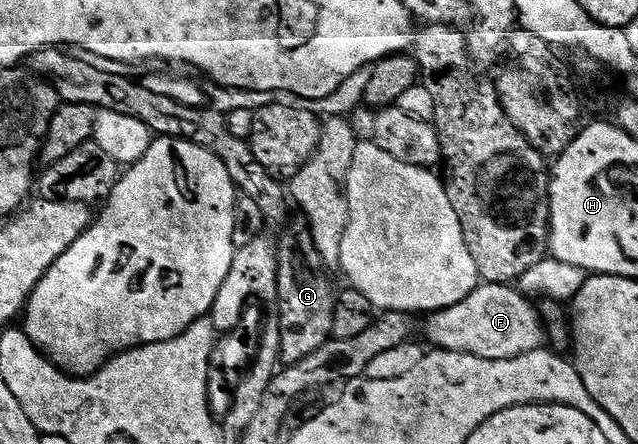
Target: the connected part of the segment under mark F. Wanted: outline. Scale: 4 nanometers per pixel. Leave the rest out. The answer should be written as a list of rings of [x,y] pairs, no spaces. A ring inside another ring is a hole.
[[[481,282],[462,302],[427,317],[428,340],[436,350],[466,352],[491,360],[509,360],[539,352],[546,344],[546,325],[541,309],[531,302],[512,284]]]

